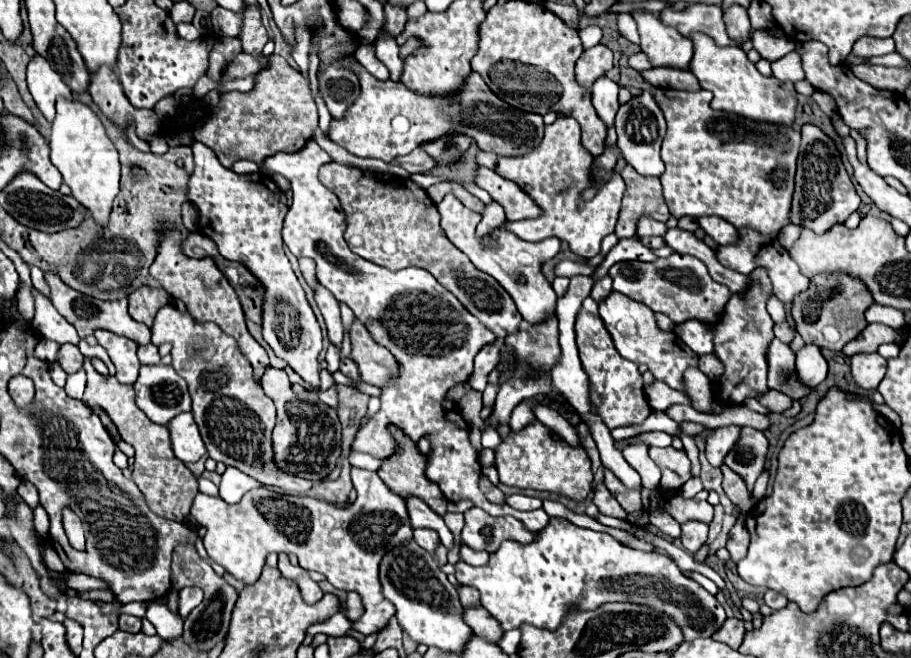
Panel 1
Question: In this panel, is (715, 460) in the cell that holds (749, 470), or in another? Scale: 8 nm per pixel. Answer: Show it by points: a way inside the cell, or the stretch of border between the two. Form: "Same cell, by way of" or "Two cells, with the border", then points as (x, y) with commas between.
Two cells, with the border (723, 464), (724, 457), (728, 454), (728, 451), (732, 450), (732, 447), (736, 444), (736, 441), (740, 438), (740, 433), (742, 433), (742, 427)

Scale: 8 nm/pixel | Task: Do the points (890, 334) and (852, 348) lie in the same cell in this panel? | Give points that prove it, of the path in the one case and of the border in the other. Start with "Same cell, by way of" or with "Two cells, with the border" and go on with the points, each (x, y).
Same cell, by way of (871, 342)

